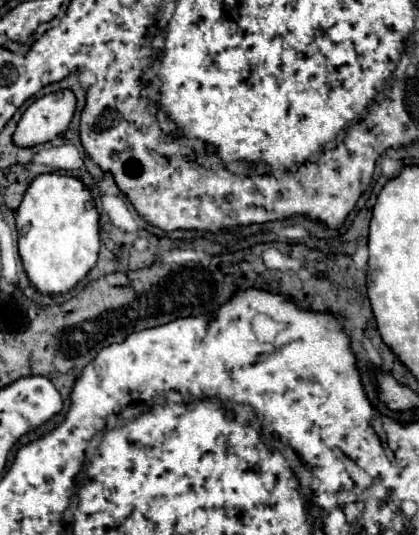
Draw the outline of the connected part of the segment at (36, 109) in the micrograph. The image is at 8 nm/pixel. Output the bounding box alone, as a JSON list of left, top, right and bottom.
[16,89,76,145]

